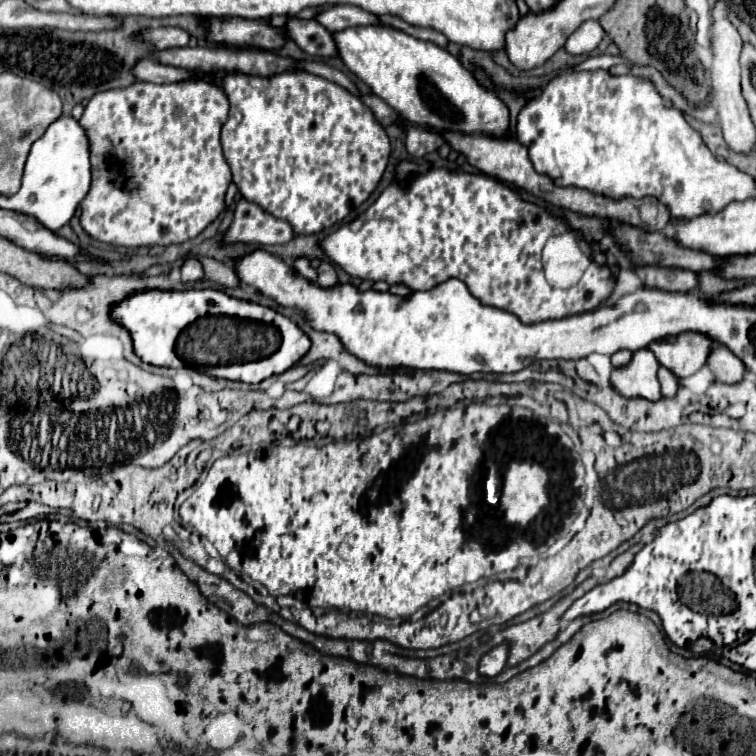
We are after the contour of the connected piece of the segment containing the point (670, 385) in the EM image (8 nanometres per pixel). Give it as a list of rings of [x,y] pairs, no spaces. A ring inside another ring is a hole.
[[[660,368],[658,372],[660,384],[662,384],[662,394],[668,396],[676,396],[678,388],[680,388],[680,380],[676,380],[676,376],[672,376],[672,372],[668,372],[668,368]]]

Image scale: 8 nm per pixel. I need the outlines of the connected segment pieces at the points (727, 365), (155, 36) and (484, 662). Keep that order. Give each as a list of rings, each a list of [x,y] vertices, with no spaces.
[[[722,344],[714,346],[714,350],[708,358],[708,366],[710,366],[714,378],[720,382],[726,382],[726,384],[742,382],[746,376],[744,362],[738,356],[734,356],[728,348],[724,348]]]
[[[156,28],[156,30],[146,30],[144,40],[152,42],[154,48],[164,50],[164,48],[176,48],[176,46],[188,46],[190,34],[184,28]]]
[[[506,642],[496,646],[496,648],[492,648],[480,660],[480,674],[488,676],[488,678],[498,676],[504,670],[504,666],[506,666],[506,656],[508,656],[508,644]]]

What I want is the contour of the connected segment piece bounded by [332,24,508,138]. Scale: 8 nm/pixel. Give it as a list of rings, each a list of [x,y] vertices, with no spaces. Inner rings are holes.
[[[384,24],[352,26],[332,32],[338,56],[350,72],[364,80],[376,96],[398,110],[406,120],[462,134],[486,134],[504,138],[508,130],[508,108],[496,92],[482,88],[470,70],[444,48],[412,38]]]

